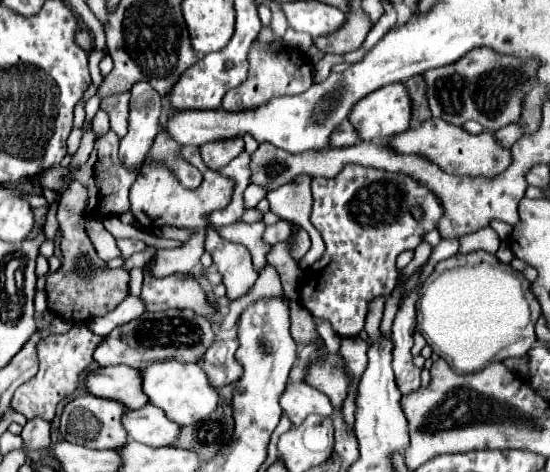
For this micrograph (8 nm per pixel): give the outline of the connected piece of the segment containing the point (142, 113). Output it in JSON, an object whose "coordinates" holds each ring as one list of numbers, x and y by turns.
{"coordinates":[[137,82,131,88,129,132,125,138,121,138,119,146,119,160,125,168,139,170,139,166,145,162,145,156,153,146,153,138,161,126,161,110,161,96,147,82]]}

